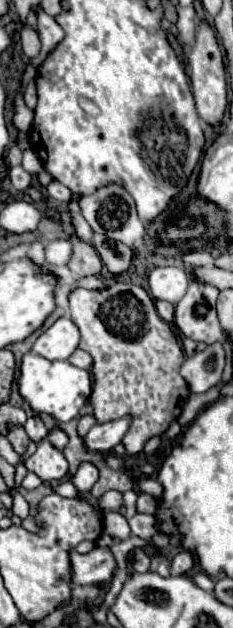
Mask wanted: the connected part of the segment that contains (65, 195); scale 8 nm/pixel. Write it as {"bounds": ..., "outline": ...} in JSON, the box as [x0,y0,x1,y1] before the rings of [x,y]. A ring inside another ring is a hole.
{"bounds":[45,181,71,203],"outline":[[[51,181],[51,183],[45,187],[45,191],[47,191],[47,195],[49,195],[51,199],[55,199],[55,201],[59,201],[59,203],[69,203],[69,201],[71,201],[71,191],[69,191],[65,185],[61,185],[59,181]]]}

